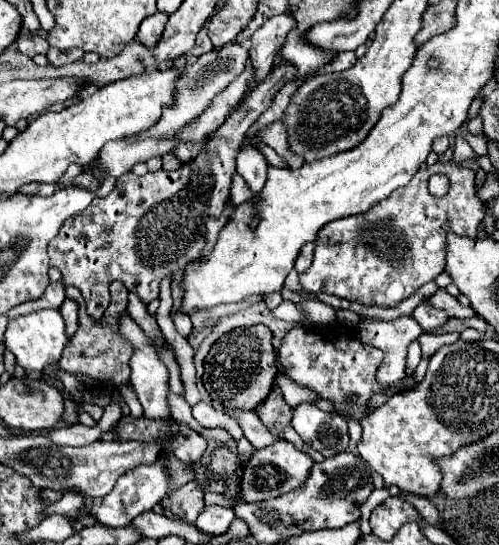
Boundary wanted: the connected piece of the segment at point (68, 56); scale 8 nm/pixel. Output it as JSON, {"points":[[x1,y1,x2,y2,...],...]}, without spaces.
{"points":[[50,48,46,56,48,56,48,60,50,60,50,64,52,64,52,66,66,66,66,64,72,64,72,62,82,60,84,50,72,48,72,50,62,52,62,50,58,50,58,48]]}

